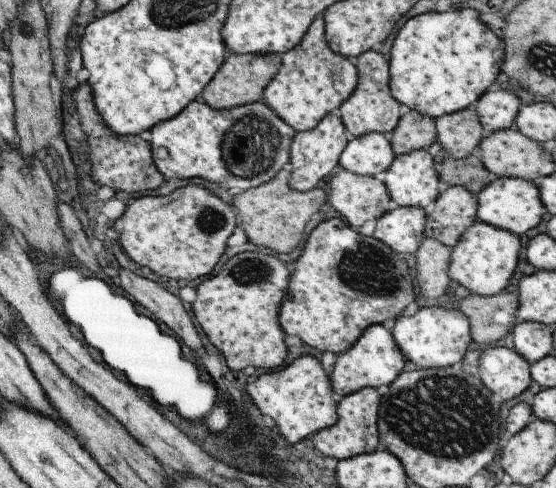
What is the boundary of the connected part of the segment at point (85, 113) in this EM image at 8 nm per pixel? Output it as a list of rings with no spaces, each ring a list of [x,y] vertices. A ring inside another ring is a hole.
[[[88,83],[78,86],[74,93],[76,109],[81,121],[81,130],[86,133],[86,141],[89,145],[88,159],[92,165],[92,181],[98,185],[108,185],[117,191],[126,193],[140,193],[140,191],[152,191],[167,181],[154,165],[152,159],[152,147],[146,135],[120,136],[109,129],[96,105],[94,105],[94,93]]]

